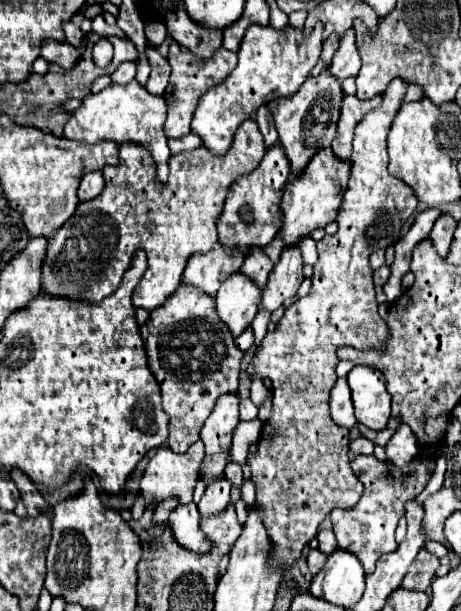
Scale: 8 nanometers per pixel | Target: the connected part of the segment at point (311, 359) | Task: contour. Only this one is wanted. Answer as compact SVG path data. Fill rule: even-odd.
M385 94L381 106L371 110L355 126L351 176L337 216L339 230L337 234L325 236L317 242L319 260L313 266L313 286L309 294L293 302L289 308L285 308L285 314L279 320L277 328L263 338L247 368L251 376L271 378L273 382L273 412L267 424L263 426L257 454L249 456L249 466L253 472L251 476L257 482L257 502L263 512L263 522L273 542L273 564L281 568L289 568L301 556L303 546L317 534L319 524L333 508L351 508L359 502L363 494L363 484L359 484L347 458L349 428L335 426L329 416L329 390L337 380L337 346L353 346L359 350L383 350L391 336L387 324L377 314L369 254L375 248L391 246L399 238L403 222L415 212L417 206L415 192L411 192L407 184L397 180L397 176L391 176L387 168L387 132L399 106L401 102L395 94Z

